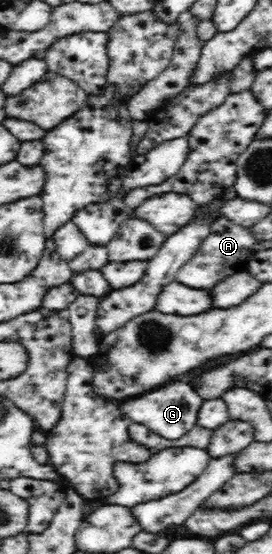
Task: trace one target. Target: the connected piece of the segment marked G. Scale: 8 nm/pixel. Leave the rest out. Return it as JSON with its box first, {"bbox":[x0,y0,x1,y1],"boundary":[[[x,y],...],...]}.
{"bbox":[120,380,202,440],"boundary":[[[177,380],[174,382],[176,384],[170,384],[166,388],[160,388],[160,390],[153,389],[154,392],[148,391],[148,394],[144,394],[142,398],[124,402],[120,406],[122,412],[128,418],[132,418],[134,422],[146,424],[152,432],[158,432],[162,438],[176,440],[176,438],[184,436],[186,432],[190,432],[196,426],[196,414],[198,414],[198,408],[202,406],[202,398],[194,392],[192,386]]]}

